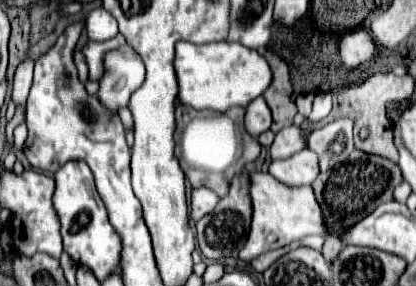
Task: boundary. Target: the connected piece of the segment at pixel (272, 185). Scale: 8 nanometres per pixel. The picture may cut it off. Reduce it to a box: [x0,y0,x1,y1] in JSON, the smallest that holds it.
[239,172,325,262]

